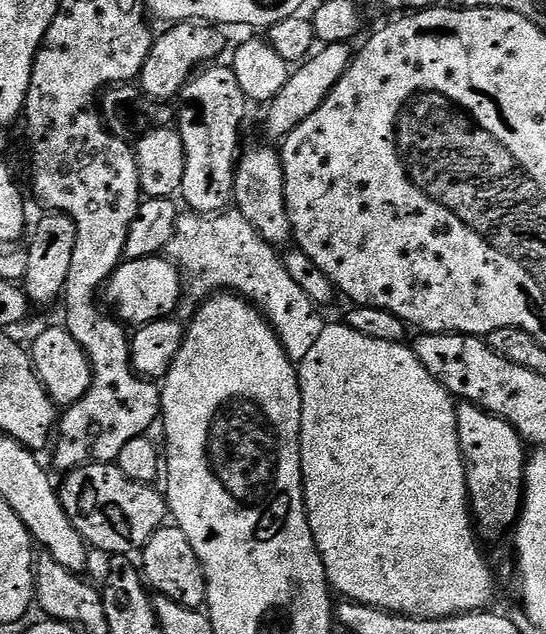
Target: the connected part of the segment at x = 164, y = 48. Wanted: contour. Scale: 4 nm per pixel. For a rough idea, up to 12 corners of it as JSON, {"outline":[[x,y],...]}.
{"outline":[[175,23],[151,42],[137,81],[153,101],[178,98],[216,60],[211,23]]}

